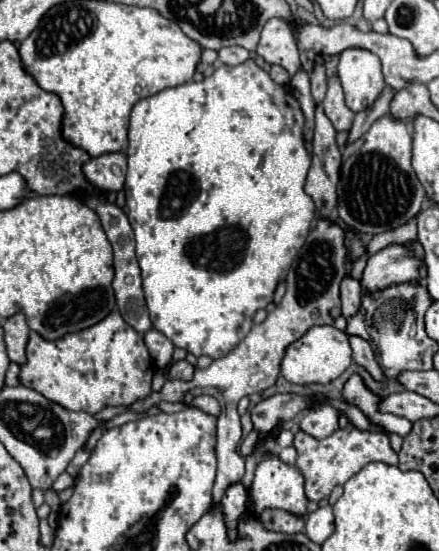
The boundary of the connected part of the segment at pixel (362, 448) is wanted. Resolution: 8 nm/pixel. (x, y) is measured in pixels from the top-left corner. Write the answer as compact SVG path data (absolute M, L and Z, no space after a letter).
M349 423L345 429L337 429L325 439L317 439L299 431L295 435L295 449L297 449L295 467L305 477L305 495L311 501L327 499L335 485L345 485L347 479L351 479L371 461L397 465L397 453L391 449L389 435L385 431L361 431L353 423Z

